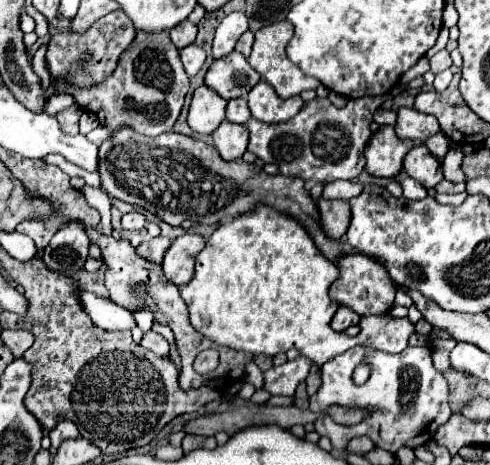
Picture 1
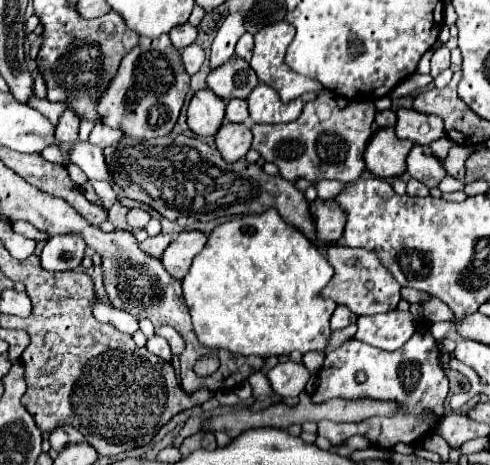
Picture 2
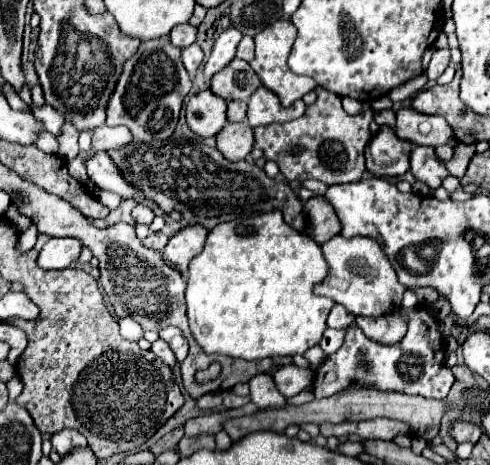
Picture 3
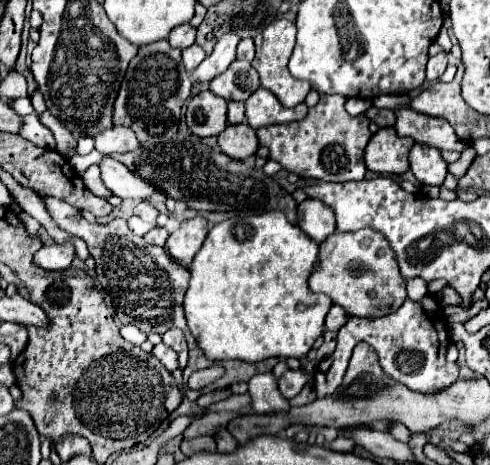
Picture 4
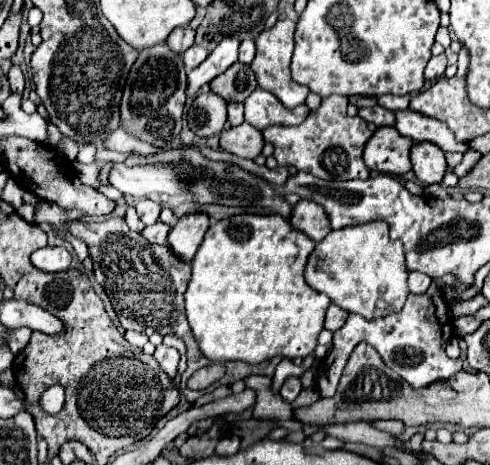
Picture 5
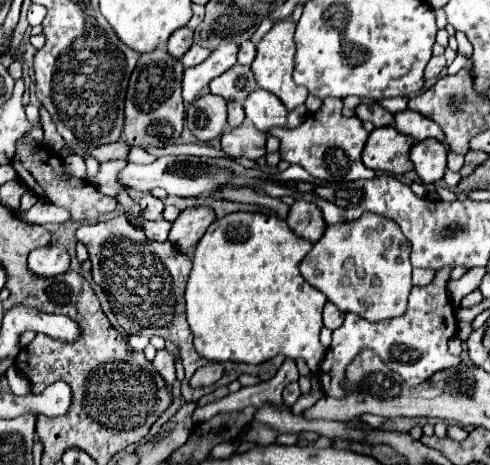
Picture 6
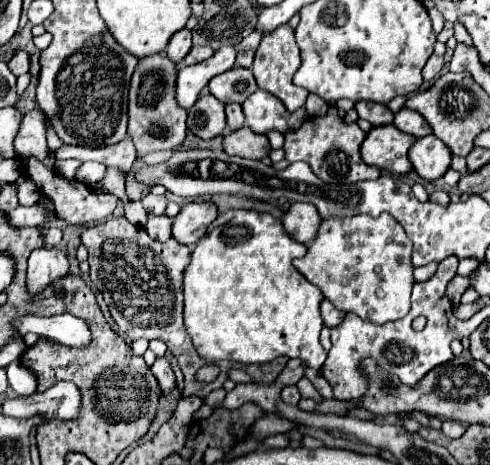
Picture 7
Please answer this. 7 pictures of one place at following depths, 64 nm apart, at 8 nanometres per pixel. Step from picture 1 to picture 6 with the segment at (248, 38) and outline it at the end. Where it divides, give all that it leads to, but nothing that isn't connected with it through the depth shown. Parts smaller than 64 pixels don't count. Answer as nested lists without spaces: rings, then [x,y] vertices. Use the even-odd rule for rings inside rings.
[[[252,40],[242,42],[242,44],[240,44],[240,52],[238,52],[238,62],[240,62],[240,64],[252,64],[254,56],[256,56],[256,46],[254,46],[254,42],[252,42]]]

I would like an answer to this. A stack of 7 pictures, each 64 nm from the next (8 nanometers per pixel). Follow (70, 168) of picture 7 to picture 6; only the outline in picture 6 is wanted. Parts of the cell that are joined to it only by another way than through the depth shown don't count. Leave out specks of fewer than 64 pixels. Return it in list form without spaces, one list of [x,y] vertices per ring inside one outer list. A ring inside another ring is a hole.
[[[72,155],[62,161],[67,174],[78,179],[86,180],[87,171],[84,159],[79,155]]]

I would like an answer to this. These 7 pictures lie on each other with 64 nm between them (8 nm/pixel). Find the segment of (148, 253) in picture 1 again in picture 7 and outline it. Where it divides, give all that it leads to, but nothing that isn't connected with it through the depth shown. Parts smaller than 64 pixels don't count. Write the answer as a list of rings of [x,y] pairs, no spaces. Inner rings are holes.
[[[154,216],[148,218],[144,230],[148,232],[148,236],[152,236],[154,240],[166,242],[172,236],[172,220],[168,216]]]

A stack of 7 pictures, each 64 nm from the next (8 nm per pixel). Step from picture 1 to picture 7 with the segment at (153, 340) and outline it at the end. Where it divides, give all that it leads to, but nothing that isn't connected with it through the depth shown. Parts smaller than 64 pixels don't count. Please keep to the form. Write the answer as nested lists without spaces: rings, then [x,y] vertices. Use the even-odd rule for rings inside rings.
[[[156,358],[154,364],[152,364],[152,372],[162,388],[164,394],[168,394],[174,386],[176,386],[176,380],[174,380],[174,372],[170,368],[170,362],[166,358]]]

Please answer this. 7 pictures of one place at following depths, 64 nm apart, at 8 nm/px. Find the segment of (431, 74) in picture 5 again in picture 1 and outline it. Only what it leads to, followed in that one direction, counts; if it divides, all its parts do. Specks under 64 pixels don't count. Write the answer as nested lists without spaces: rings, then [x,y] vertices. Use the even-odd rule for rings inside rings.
[[[440,50],[440,52],[436,52],[436,54],[430,58],[430,70],[432,70],[434,74],[438,74],[440,70],[446,70],[446,68],[450,68],[450,66],[452,66],[452,58],[450,58],[448,50]]]

